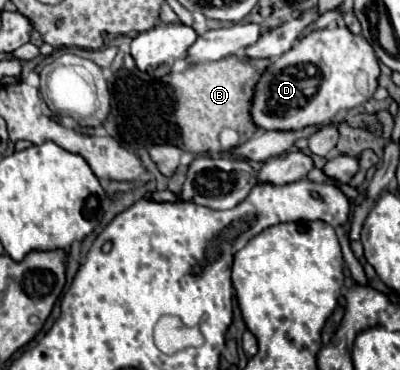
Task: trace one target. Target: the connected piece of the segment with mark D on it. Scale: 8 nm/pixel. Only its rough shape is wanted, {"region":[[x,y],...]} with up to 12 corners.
{"region":[[345,25],[263,71],[261,131],[301,131],[369,101],[375,51]]}

